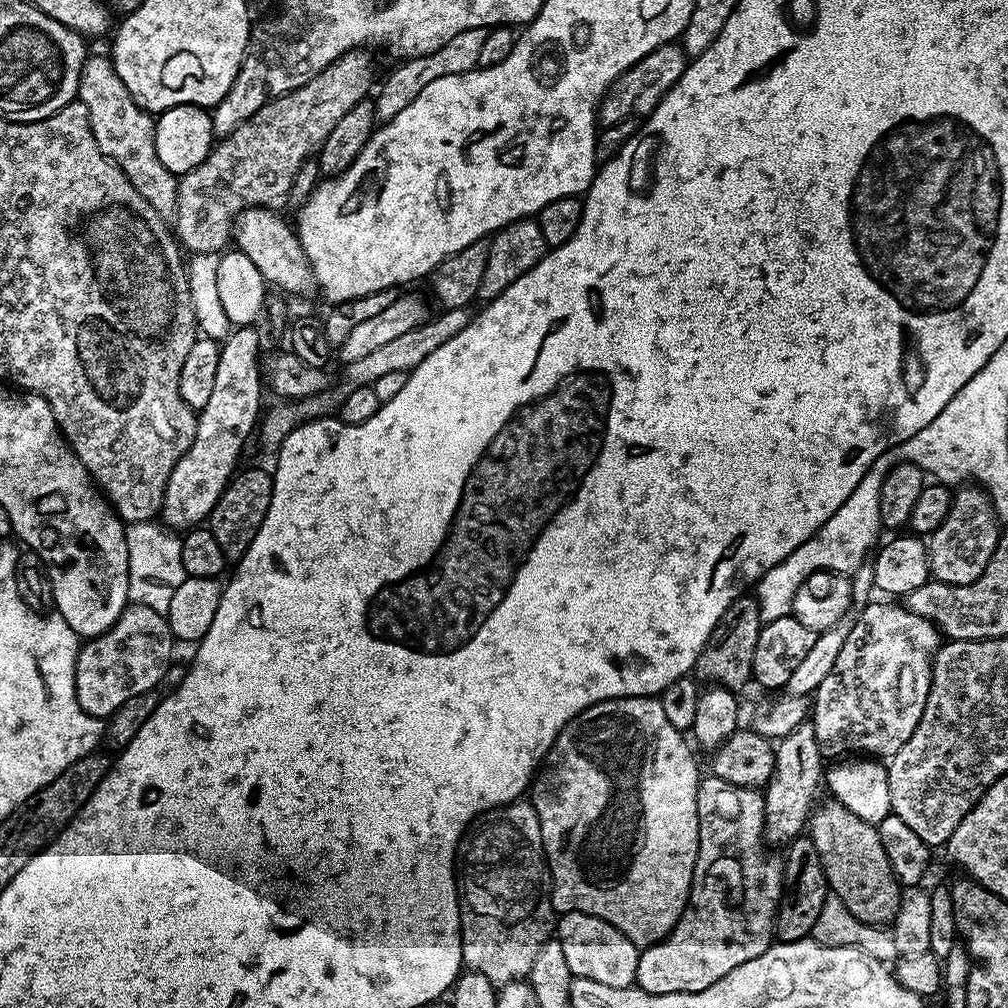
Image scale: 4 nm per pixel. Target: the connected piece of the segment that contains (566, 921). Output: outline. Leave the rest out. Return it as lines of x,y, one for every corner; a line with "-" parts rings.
565,912
558,920
558,938
562,942
562,951
566,954
566,962
570,965
573,977
594,978
594,982
623,988
631,988
636,984
641,949
630,942
626,934
610,926
610,922
590,914

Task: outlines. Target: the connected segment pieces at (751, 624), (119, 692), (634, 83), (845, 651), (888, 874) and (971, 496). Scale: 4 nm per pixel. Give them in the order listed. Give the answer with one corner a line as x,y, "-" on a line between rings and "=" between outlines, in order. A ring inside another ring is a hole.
745,594
730,602
718,626
714,626
712,637
706,642
702,654
698,654
694,669
695,679
708,686
719,686
737,694
743,693
743,688
753,683
754,649
758,647
761,627
762,621
755,595
=
129,603
123,614
101,636
85,639
76,656
76,701
86,714
110,718
130,698
146,694
168,672
174,637
168,617
150,606
=
665,42
658,46
646,58
642,58
630,70
626,70
608,88
608,93
600,99
598,109
598,124
600,128
614,126
614,122
631,120
633,118
646,118
658,106
658,102
682,78
682,74
688,69
687,56
683,47
676,42
=
872,600
859,609
860,617
852,620
850,634
846,634
846,642
842,642
842,650
830,674
822,678
814,693
810,719
820,752
825,758
844,758
849,754
890,758
906,746
906,738
914,734
914,726
918,726
922,710
926,710
932,681
932,659
940,649
942,633
935,624
914,614
905,605
885,601
=
823,800
813,807
806,828
818,850
831,895
839,898
842,906
864,924
891,925
900,905
902,886
892,873
886,850
882,850
879,827
862,822
858,814
850,814
850,810
836,800
=
976,486
961,487
953,495
946,522
942,522
942,526
938,526
938,530
934,530
926,540
931,579
941,580
944,584
966,586
979,578
1000,541
1002,528
996,523
998,517
987,495

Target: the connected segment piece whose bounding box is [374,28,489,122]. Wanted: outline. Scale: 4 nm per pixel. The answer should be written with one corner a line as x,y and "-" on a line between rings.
487,28
462,30
462,34
450,38
450,42
446,42
446,46
438,46
438,50
434,50
434,54
415,56
413,60
397,63
397,68
385,78
380,93
374,96
377,121
389,120
394,118
394,114
398,114
398,110
406,110
406,106
410,106
410,102
414,102
414,98
418,98
418,94
422,94
422,90
426,90
426,86
430,86
430,82
436,81
437,78
471,72
478,65
478,54
481,52
482,42
486,42
488,34
489,29

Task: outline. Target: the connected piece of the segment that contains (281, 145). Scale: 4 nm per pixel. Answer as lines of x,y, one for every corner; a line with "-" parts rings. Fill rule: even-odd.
368,50
343,52
333,64
326,66
310,82
298,86
281,96
267,100
246,122
239,124
229,136
213,143
208,157
194,170
178,180
178,200
174,219
174,235
183,251
188,254
198,252
223,253
229,247
234,236
236,217
248,208
275,209
280,199
288,196
290,186
298,170
319,149
320,145
338,126
338,121
355,104
369,95
368,87
372,84
372,56

